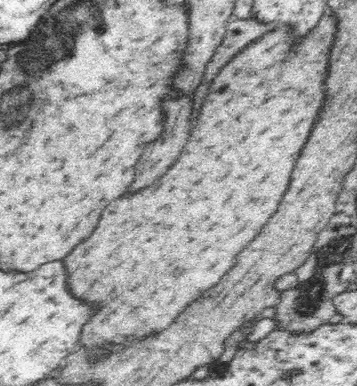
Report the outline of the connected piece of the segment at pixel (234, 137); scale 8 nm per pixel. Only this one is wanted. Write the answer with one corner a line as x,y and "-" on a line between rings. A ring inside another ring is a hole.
323,17
321,23
317,23
317,27
303,37
303,41
299,43
299,47
295,47
295,53
291,51
293,39
291,39
289,25
277,25
267,35
263,35
261,39
253,41
249,47
245,47
239,55
235,55
221,71
219,75
211,81
209,85
209,97
205,99
201,113
197,117
195,123
195,131
191,133
191,139
187,143
187,147
183,149
183,153
179,155
179,159
171,165
171,169
157,179
157,183
153,183
147,189
141,189
139,193
133,195
125,195
117,201
113,201
109,207
105,207
101,221
97,225
97,229
93,231
93,235
89,239
85,239
83,243
79,243
71,255
65,259
65,269
67,269
67,283
69,283
69,291
71,295
77,295
77,299
85,301
85,303
93,303
97,307
97,311
91,315
89,323
85,323
85,329
81,329
81,345
89,351
97,349
97,356
109,356
109,345
113,349
113,345
129,345
137,339
143,339
145,335
153,335
157,331
163,331
165,327
169,327
169,323
173,323
173,319
195,299
199,299
209,287
213,287
215,283
221,281
221,277
235,265
235,257
257,237
259,229
267,223
267,219
277,211
281,197
285,195
285,189
289,185
289,175
295,167
295,161
309,137
309,131
317,119
319,107
325,99
323,93
323,81
325,81
325,71
327,71
327,61
329,61
329,49
335,37
335,17

